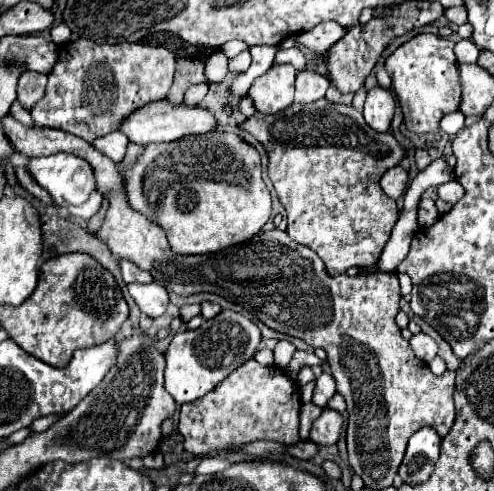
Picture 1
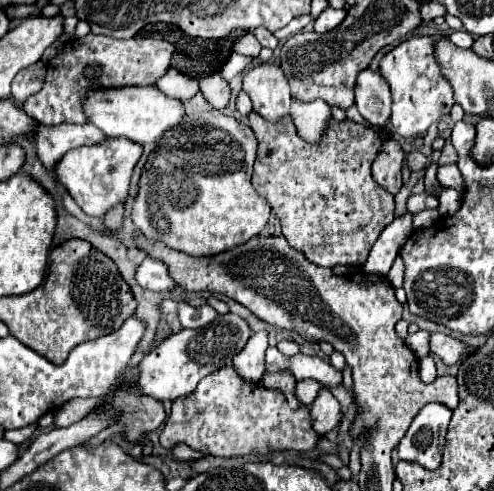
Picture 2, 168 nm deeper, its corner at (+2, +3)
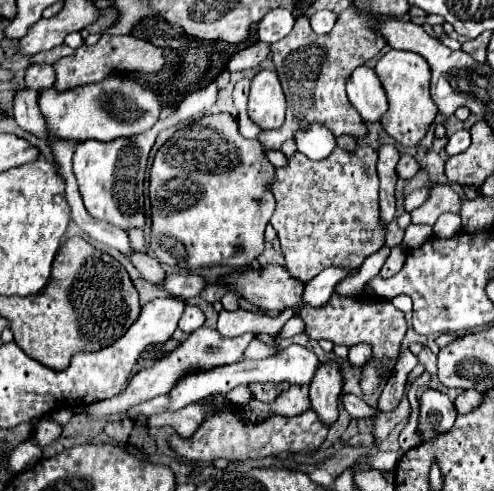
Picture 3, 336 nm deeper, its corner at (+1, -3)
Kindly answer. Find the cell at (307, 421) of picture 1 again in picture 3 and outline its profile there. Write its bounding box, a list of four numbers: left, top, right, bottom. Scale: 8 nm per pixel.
[251,384,287,402]

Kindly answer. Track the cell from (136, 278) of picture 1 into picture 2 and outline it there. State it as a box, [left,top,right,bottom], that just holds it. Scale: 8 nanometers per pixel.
[136,256,176,292]

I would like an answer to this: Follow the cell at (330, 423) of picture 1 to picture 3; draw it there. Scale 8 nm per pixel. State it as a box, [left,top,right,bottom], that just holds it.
[311,362,343,426]

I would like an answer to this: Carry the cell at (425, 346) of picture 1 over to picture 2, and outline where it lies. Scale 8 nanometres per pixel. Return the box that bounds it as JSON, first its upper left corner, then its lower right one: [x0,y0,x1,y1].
[430,332,474,366]

